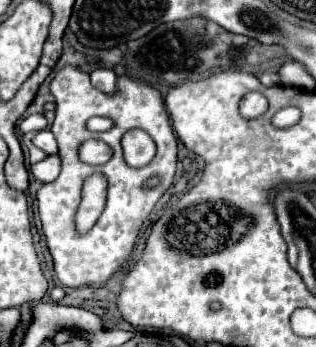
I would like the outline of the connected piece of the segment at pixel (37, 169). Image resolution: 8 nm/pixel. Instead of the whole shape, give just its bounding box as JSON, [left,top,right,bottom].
[30,156,60,182]

